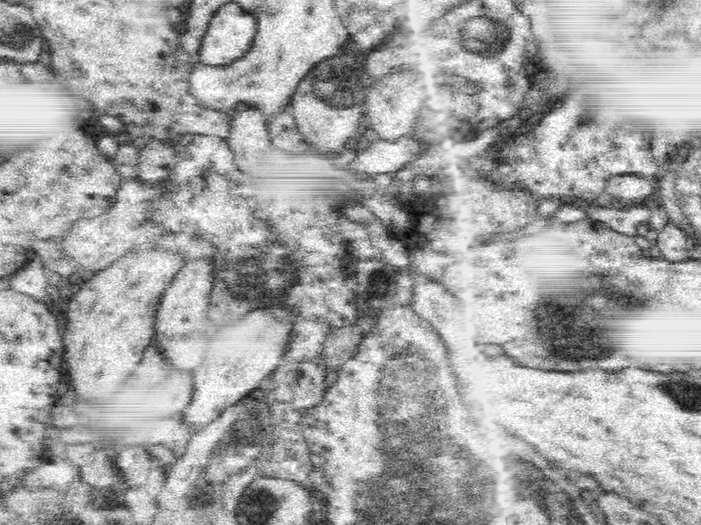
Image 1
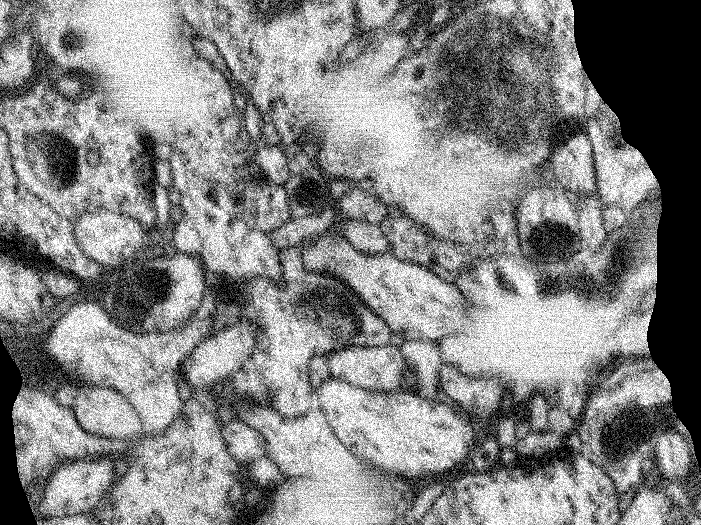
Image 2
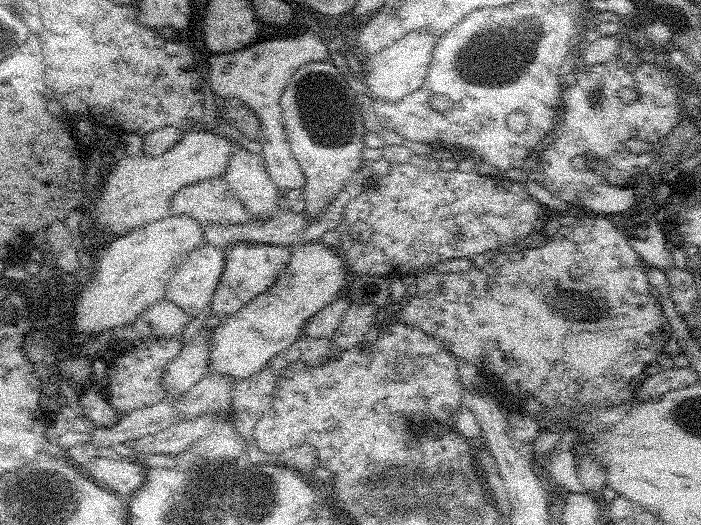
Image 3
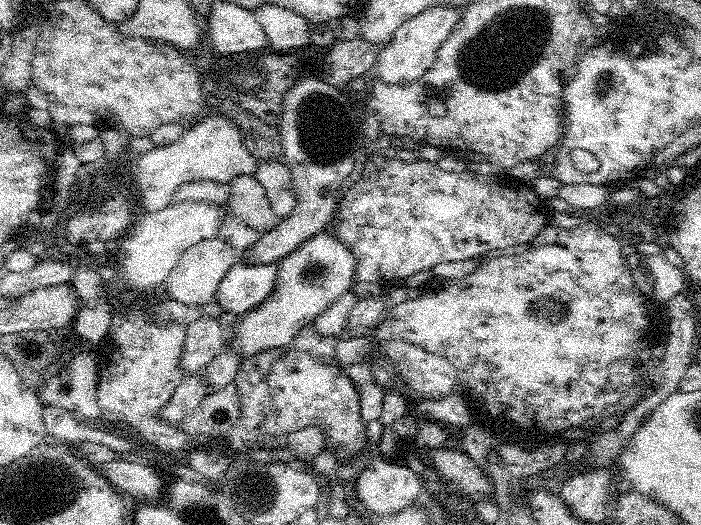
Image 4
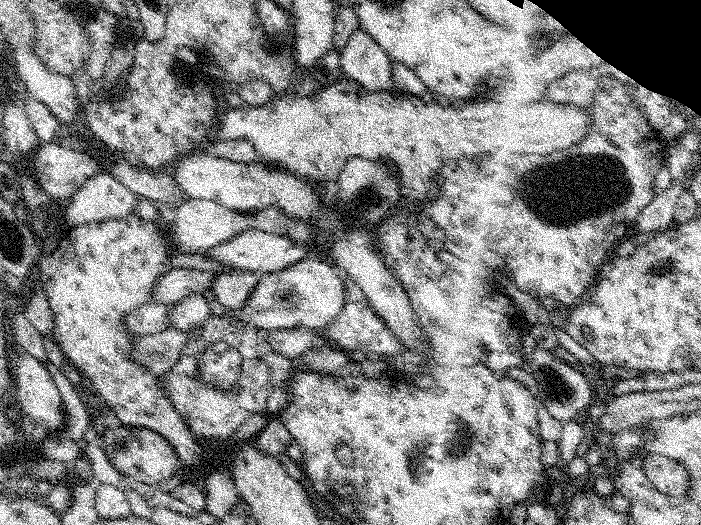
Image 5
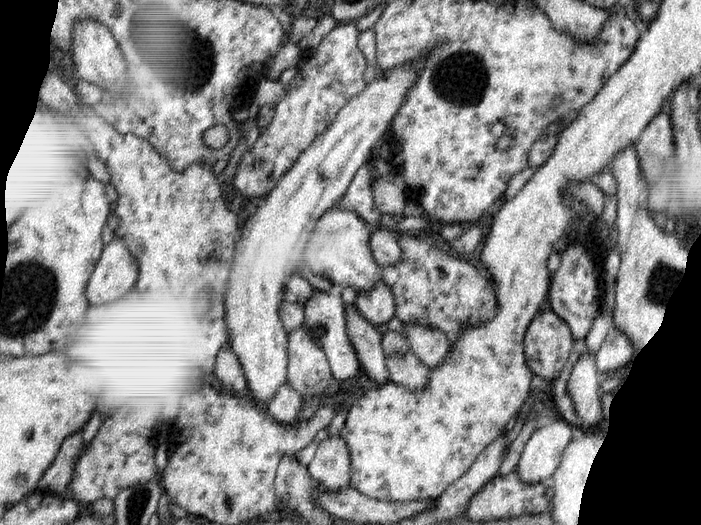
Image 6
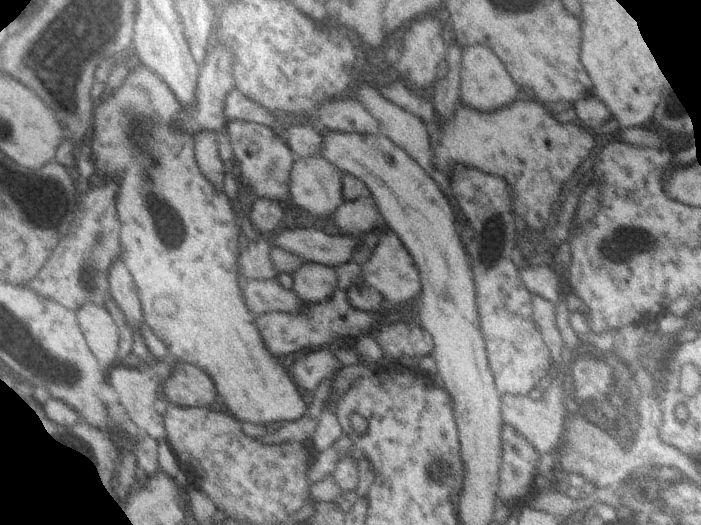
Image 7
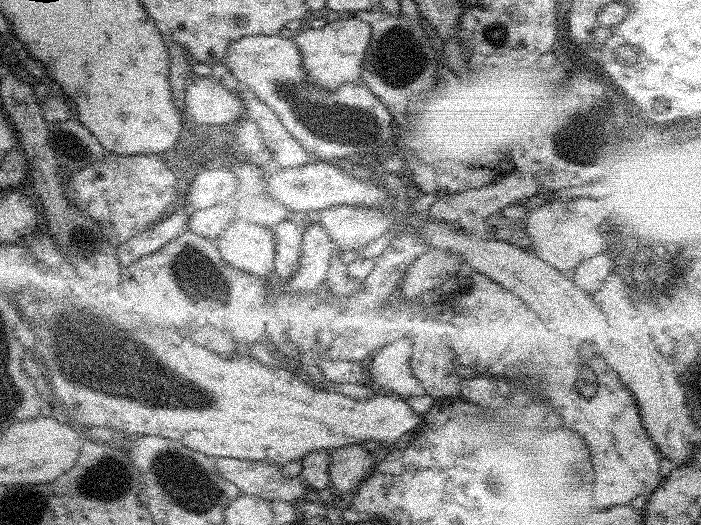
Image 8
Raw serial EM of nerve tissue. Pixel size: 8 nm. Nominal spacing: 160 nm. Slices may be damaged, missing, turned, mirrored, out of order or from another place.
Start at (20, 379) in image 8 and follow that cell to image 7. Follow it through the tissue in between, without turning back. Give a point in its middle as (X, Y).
(89, 16)

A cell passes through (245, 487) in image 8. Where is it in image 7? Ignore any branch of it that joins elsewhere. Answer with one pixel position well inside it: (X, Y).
(125, 294)

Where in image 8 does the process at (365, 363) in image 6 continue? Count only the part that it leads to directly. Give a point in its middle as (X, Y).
(318, 249)

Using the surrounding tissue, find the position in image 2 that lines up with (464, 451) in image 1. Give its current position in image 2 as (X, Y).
(432, 60)

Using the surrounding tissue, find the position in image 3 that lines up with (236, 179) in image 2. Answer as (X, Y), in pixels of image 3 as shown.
(410, 221)

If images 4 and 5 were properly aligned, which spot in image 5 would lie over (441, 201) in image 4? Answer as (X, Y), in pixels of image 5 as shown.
(440, 308)

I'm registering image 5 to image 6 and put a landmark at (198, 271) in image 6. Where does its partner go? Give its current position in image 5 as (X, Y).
(343, 151)

